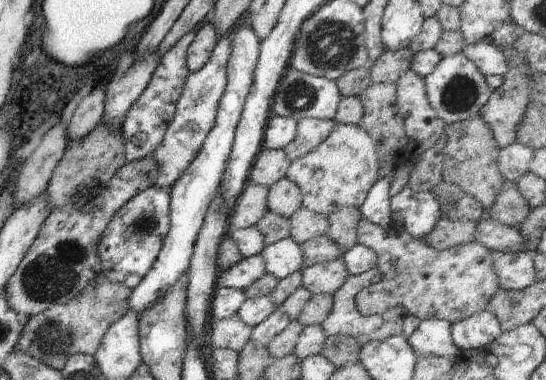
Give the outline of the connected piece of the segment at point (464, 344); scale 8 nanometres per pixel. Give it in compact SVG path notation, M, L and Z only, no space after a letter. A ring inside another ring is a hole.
M489 311L451 324L453 344L460 350L481 350L503 334L495 314Z

